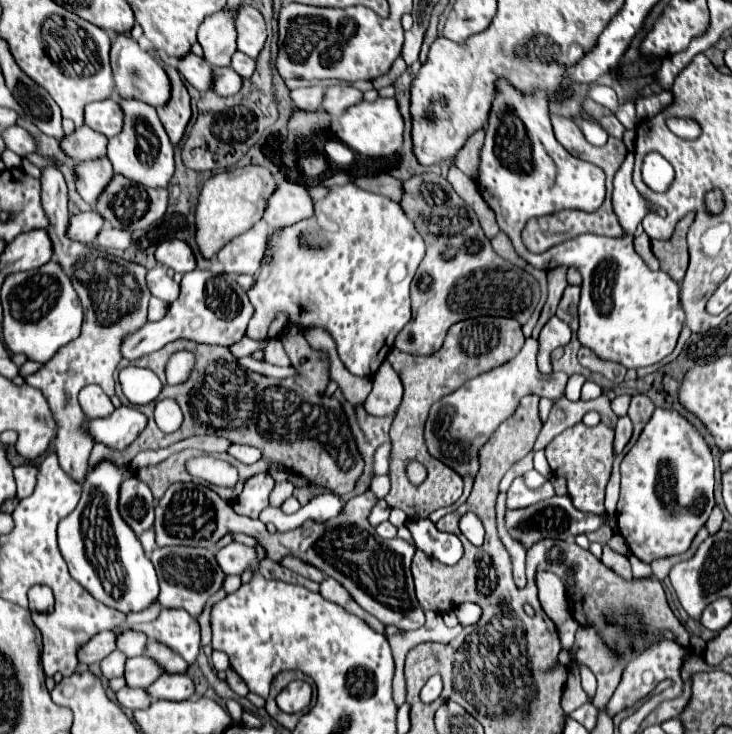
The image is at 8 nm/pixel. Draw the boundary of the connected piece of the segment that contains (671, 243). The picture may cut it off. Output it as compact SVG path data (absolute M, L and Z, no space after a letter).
M687 214L683 220L679 220L677 230L673 234L671 240L661 242L661 240L653 240L653 254L657 256L661 270L665 270L675 282L681 282L687 270L687 262L689 262L689 254L687 254L687 230L693 222L693 214Z

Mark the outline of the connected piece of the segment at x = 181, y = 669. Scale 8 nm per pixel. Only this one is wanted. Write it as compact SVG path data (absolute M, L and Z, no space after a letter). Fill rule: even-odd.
M149 642L149 646L145 648L145 654L157 660L169 674L185 674L189 670L189 664L177 652L173 652L169 646L161 642Z

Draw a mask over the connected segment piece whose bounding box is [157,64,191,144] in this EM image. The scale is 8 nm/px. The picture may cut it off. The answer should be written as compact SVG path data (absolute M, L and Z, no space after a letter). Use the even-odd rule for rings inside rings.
M167 64L167 74L171 78L171 100L169 100L169 106L163 106L161 110L157 110L159 114L159 120L171 140L171 144L179 144L179 140L183 138L185 134L185 128L189 124L189 118L191 118L191 106L189 106L189 94L187 94L187 88L177 72L175 66Z

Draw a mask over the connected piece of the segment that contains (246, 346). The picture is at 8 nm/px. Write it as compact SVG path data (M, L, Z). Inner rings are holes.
M243 338L241 342L237 342L237 344L233 344L231 346L231 350L233 350L233 354L237 354L237 358L243 358L243 356L251 356L255 350L265 350L265 346L269 344L269 340L265 340L265 342L253 342L253 338Z

